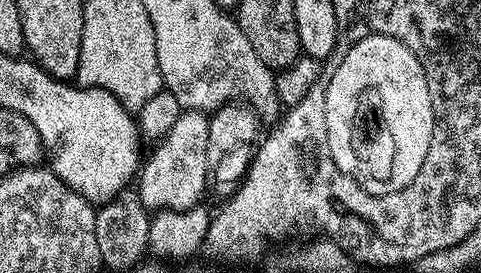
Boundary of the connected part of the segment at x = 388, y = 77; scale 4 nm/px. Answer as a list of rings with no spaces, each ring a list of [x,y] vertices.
[[[369,32],[367,36],[349,47],[340,65],[348,69],[347,88],[353,89],[357,95],[372,93],[384,116],[384,125],[392,136],[390,152],[394,155],[394,179],[399,184],[410,183],[422,169],[431,137],[437,132],[428,74],[420,58],[403,41],[385,33]]]

